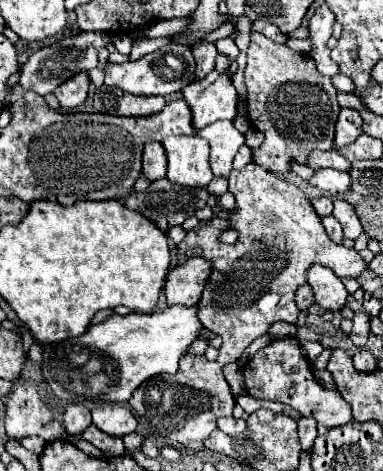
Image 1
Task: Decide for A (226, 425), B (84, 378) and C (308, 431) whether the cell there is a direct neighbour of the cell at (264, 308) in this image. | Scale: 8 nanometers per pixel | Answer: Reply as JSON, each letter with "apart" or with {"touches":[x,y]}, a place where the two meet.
{"A":"apart","B":{"touches":[199,317]},"C":"apart"}

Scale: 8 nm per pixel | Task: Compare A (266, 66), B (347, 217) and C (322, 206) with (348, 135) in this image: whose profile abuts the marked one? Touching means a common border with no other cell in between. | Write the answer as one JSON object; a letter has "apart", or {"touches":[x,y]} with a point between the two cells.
{"A":{"touches":[334,128]},"B":"apart","C":"apart"}

